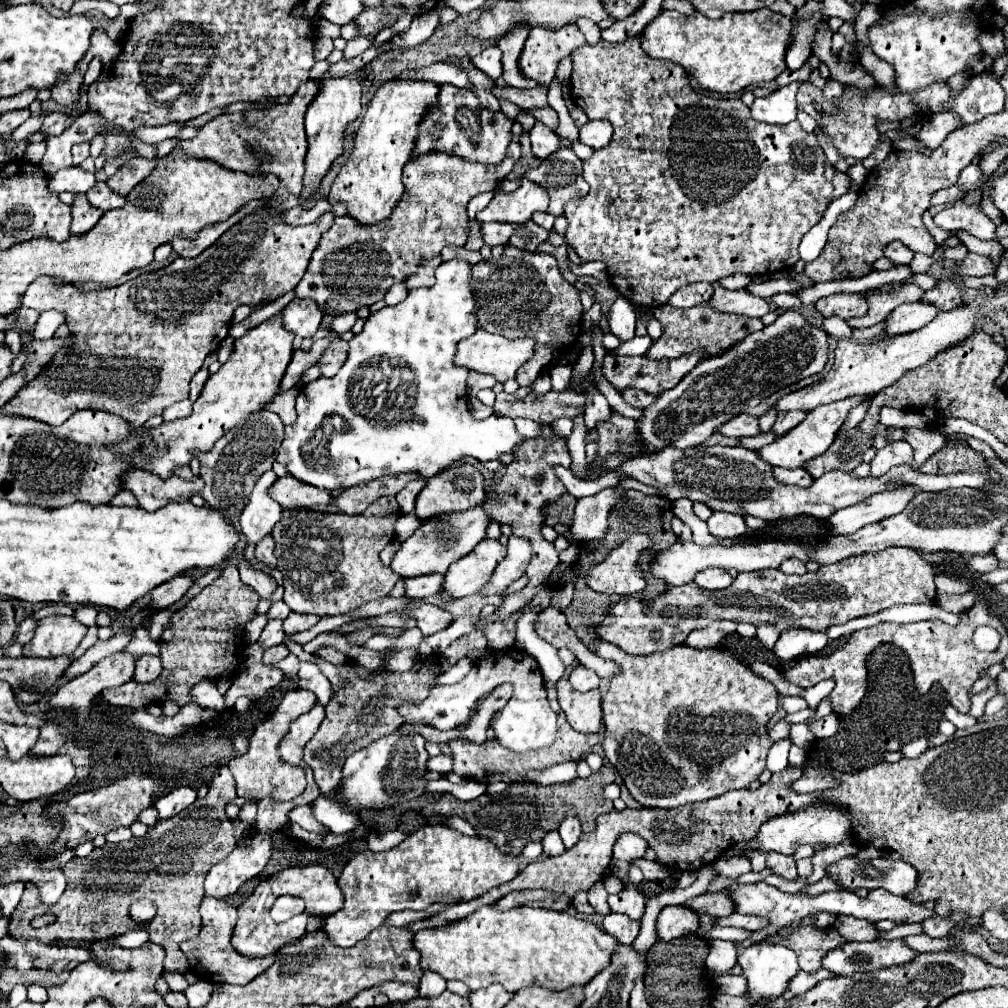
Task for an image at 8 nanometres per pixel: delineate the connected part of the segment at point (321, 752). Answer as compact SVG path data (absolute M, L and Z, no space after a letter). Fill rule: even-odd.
M416 656L408 672L372 672L360 666L356 660L344 660L336 668L344 682L338 690L332 690L332 698L326 706L326 716L318 732L304 746L304 762L312 768L320 792L330 798L336 784L340 784L344 760L358 752L362 746L368 746L374 740L396 732L402 724L400 716L396 714L398 704L402 704L404 700L422 702L424 698L428 698L430 690L436 686L438 676L442 674L440 662L432 656L430 662L422 656ZM358 670L366 670L368 678L362 678Z

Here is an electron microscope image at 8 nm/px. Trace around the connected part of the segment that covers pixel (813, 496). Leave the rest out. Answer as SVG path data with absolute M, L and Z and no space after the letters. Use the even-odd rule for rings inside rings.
M674 446L664 448L660 452L654 452L650 456L640 456L630 460L628 464L622 464L618 470L610 472L608 476L602 476L598 480L580 480L572 474L572 470L554 466L556 476L560 482L566 486L568 494L574 498L582 496L592 496L604 488L612 488L618 484L616 476L618 474L628 474L636 480L640 480L646 486L652 486L662 492L662 496L670 502L678 498L688 498L692 502L702 502L710 510L724 510L724 512L734 512L734 514L750 514L758 516L764 520L780 520L780 518L794 518L800 514L810 514L814 518L830 518L836 510L852 506L856 502L862 502L864 498L898 488L900 484L916 484L918 488L926 492L940 492L948 488L958 488L958 486L974 486L980 488L986 484L986 476L978 472L960 472L960 474L948 474L944 478L936 478L934 474L922 474L910 464L900 464L880 478L856 478L852 472L842 472L842 470L830 470L822 474L818 480L812 482L810 488L798 488L792 484L782 484L776 480L772 466L764 464L756 452L744 448L744 446L694 446L688 450L678 450Z

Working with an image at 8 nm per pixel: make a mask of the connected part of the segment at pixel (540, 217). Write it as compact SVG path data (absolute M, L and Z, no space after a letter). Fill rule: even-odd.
M534 212L534 216L532 216L532 220L538 224L538 226L542 226L542 228L546 228L548 232L552 230L552 226L554 226L554 216L552 214L548 214L548 212Z

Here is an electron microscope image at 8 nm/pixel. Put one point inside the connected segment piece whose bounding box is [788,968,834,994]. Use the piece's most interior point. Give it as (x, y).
(802, 980)

